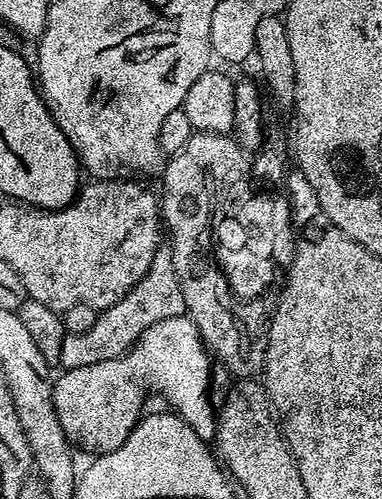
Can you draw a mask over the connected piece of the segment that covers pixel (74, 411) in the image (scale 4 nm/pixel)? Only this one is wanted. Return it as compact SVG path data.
M187 315L171 317L154 323L137 337L140 338L133 343L129 353L121 352L119 355L107 357L104 361L90 363L90 367L64 369L61 377L52 381L52 402L59 422L66 428L69 441L77 450L85 449L86 452L92 453L91 455L117 449L128 438L128 433L141 416L140 397L146 396L147 393L161 393L168 400L169 410L175 411L181 421L191 425L202 440L211 442L216 435L217 414L214 412L214 405L212 409L211 399L208 398L210 357L198 327Z

